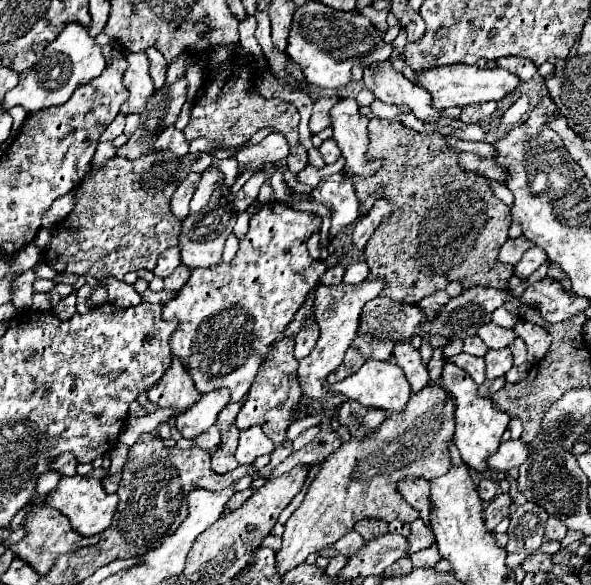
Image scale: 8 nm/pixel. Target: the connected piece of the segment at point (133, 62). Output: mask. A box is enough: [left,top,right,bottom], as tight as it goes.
[122,54,154,114]

